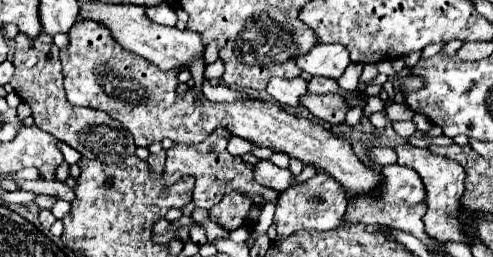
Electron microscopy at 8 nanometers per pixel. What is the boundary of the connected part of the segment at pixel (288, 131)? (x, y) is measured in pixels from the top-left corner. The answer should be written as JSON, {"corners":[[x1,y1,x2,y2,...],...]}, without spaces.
{"corners":[[79,19,69,31,71,43,61,49,65,93,71,105,97,107,117,119,135,137,137,147,149,147,155,141,169,137,175,143,199,143,211,135,217,127,229,127,231,135,245,137,259,147,271,147,283,151,289,157,301,159,305,165,315,165,327,171,341,183,347,195,373,191,381,175,363,165,351,151,347,139,335,137,321,125,295,117,271,101,237,101,237,103,211,103,205,97,197,97,195,89,189,89,183,97,175,95,177,71,165,73,147,59,125,51,109,33,103,23]]}

